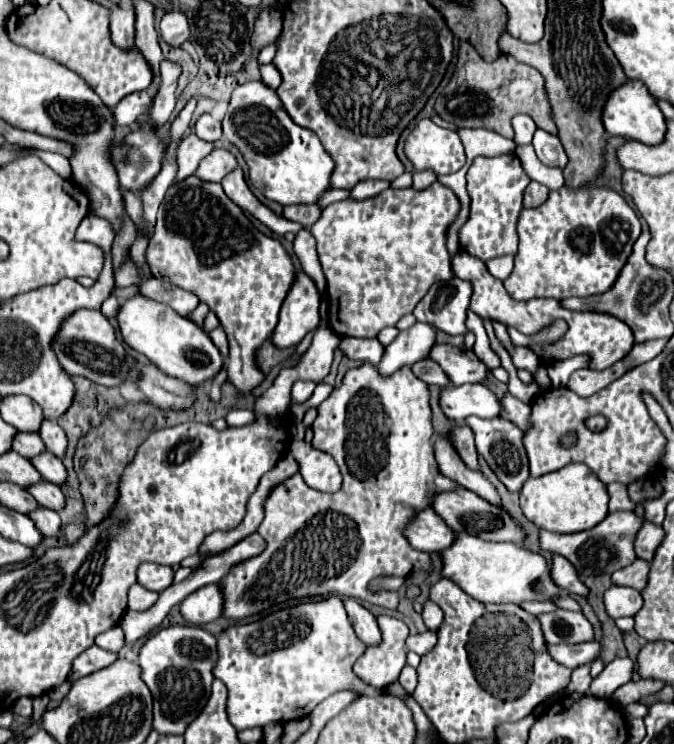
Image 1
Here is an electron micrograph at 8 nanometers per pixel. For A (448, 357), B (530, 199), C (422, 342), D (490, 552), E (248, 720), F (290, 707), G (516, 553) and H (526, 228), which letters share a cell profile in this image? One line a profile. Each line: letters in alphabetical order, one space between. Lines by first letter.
A
B
C
D G
E F
H

